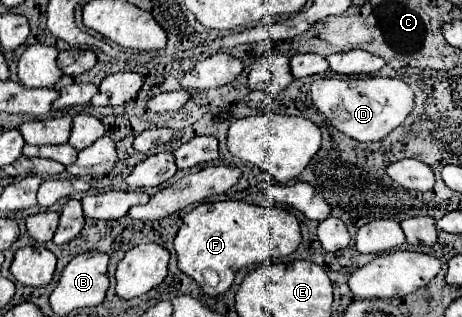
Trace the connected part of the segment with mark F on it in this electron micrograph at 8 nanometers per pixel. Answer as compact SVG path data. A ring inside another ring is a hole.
M222 200L200 204L188 212L182 218L182 226L174 238L174 248L178 256L178 268L196 280L206 294L218 296L232 286L234 274L240 268L288 256L298 248L300 240L300 224L294 214L282 208ZM208 274L214 274L216 280L208 280Z

